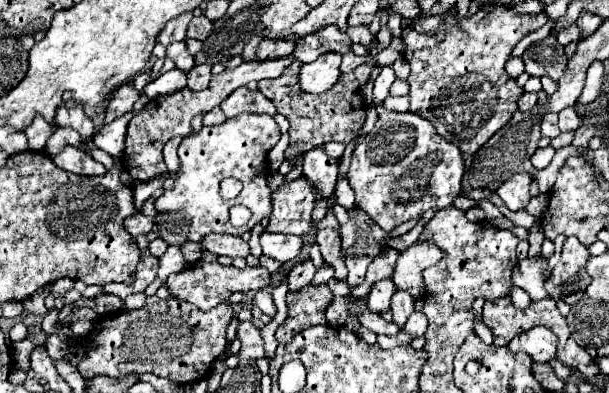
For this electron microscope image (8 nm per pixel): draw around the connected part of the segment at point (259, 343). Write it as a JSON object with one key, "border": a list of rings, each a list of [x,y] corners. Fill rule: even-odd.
{"border":[[[241,322],[237,328],[237,336],[241,338],[241,350],[239,350],[241,358],[247,358],[247,360],[267,358],[261,332],[251,322]]]}

